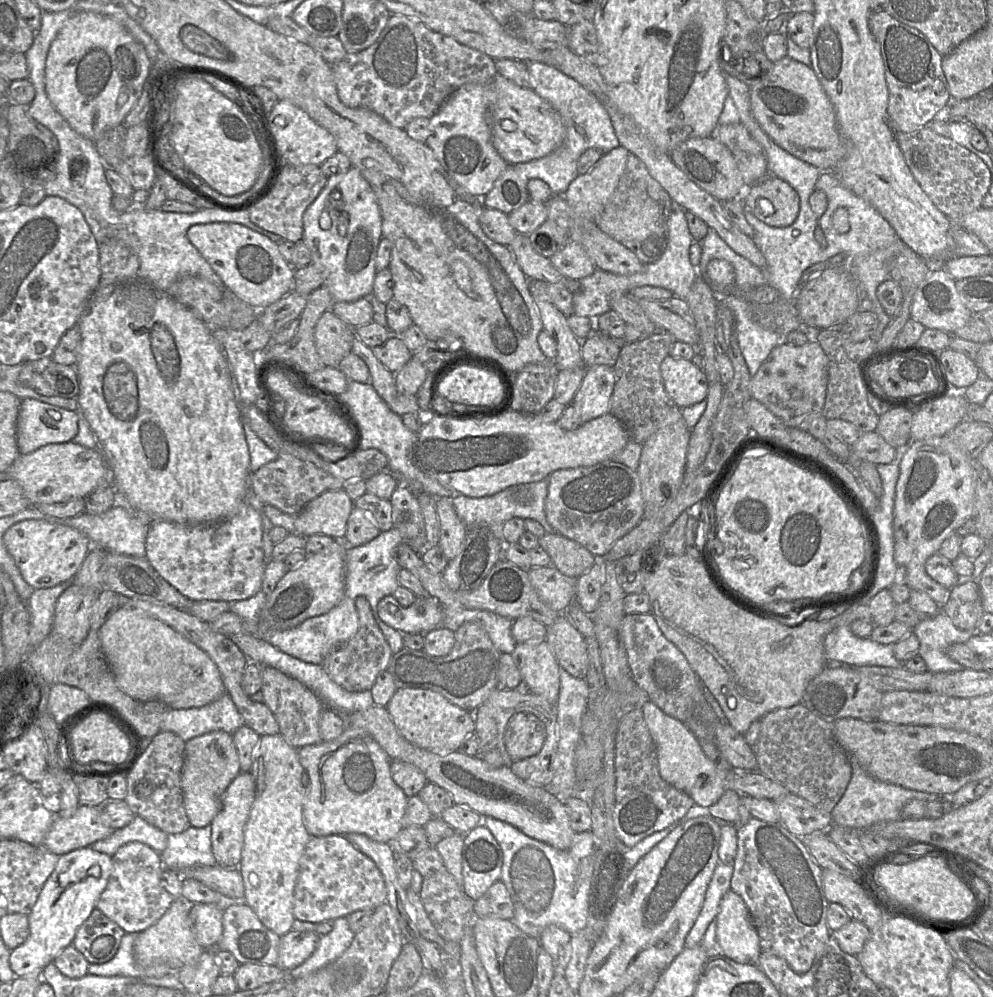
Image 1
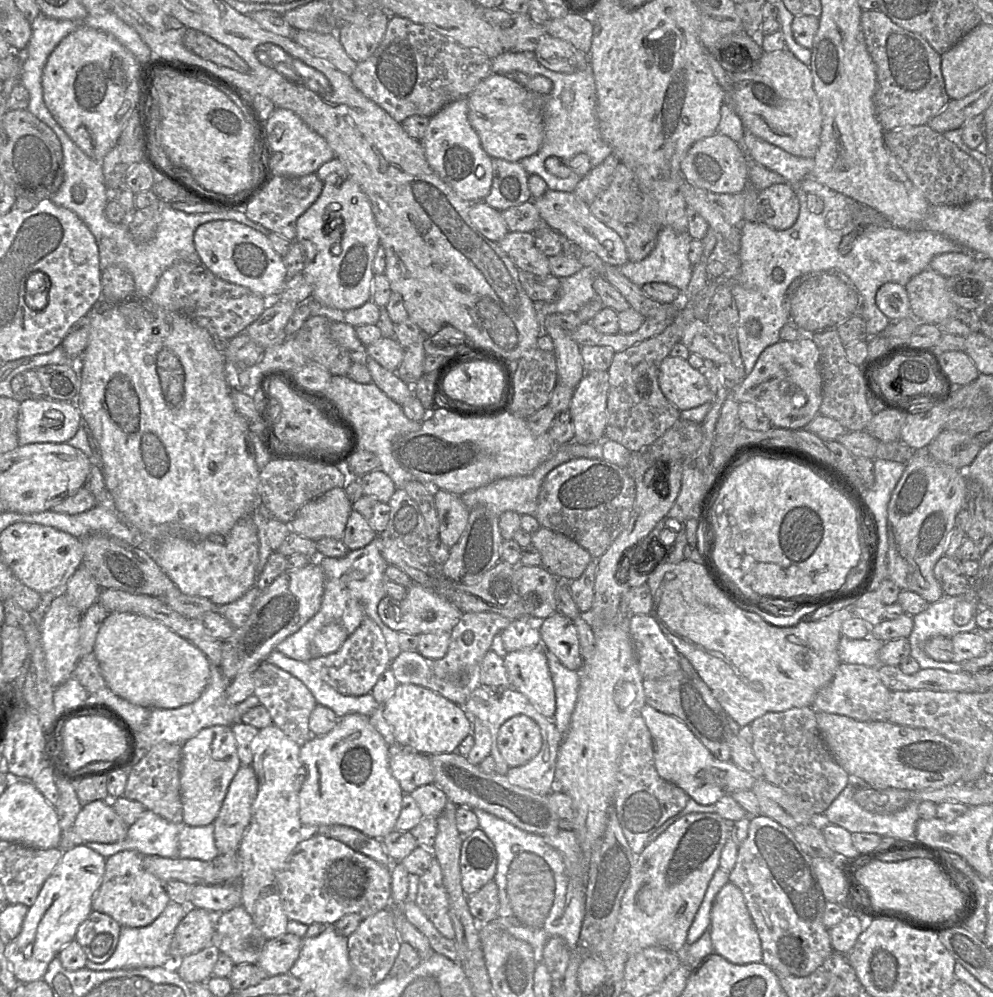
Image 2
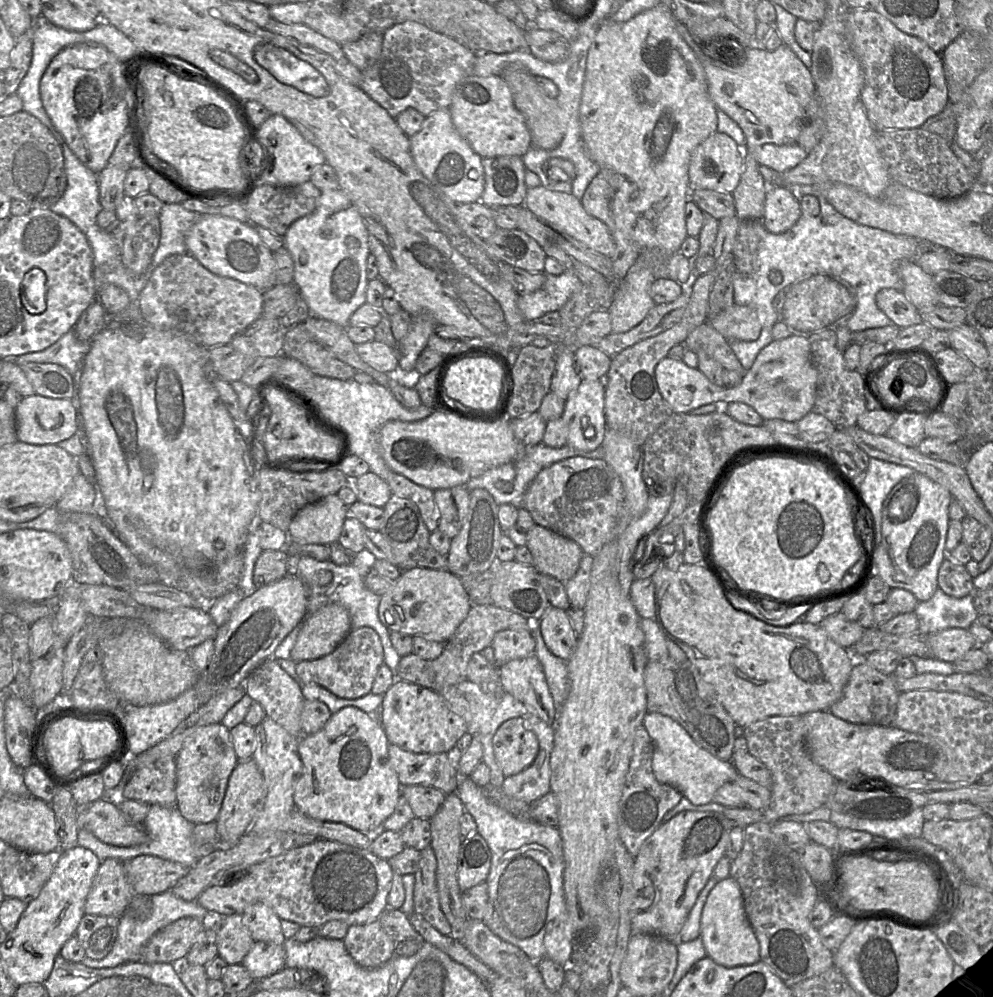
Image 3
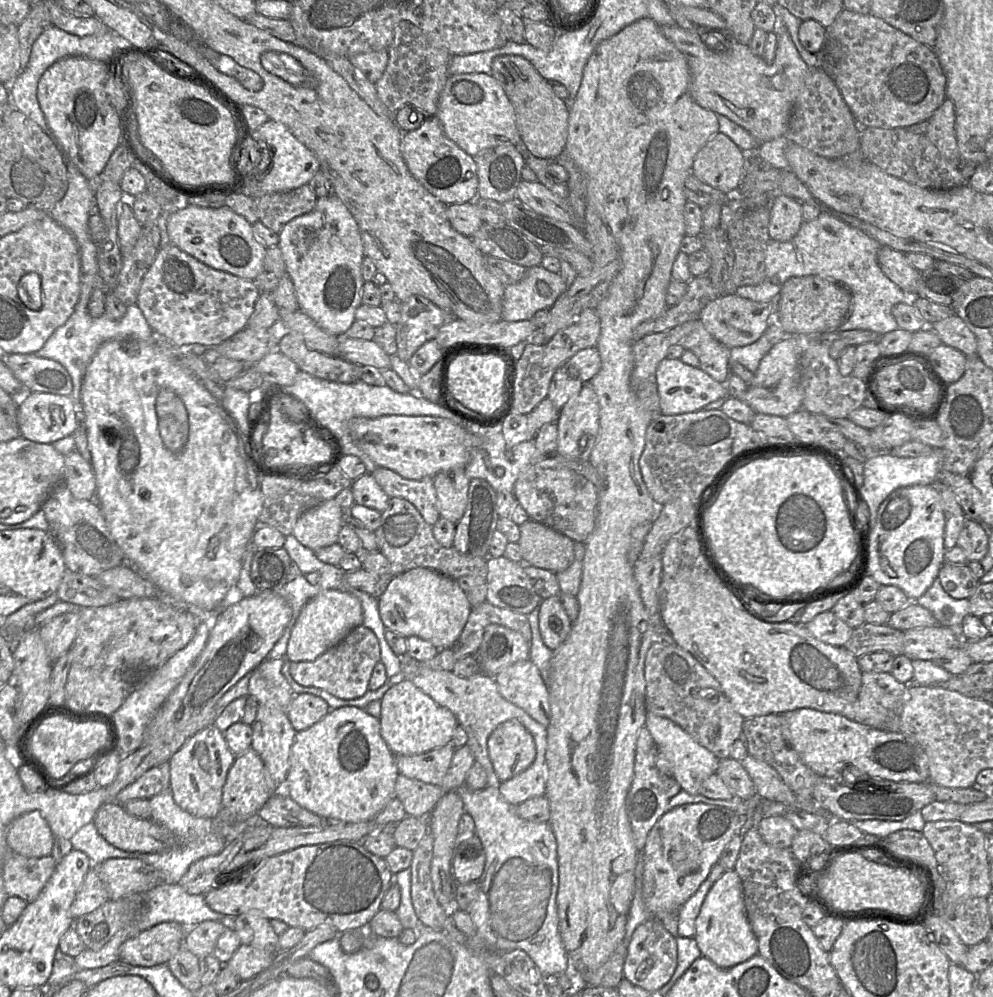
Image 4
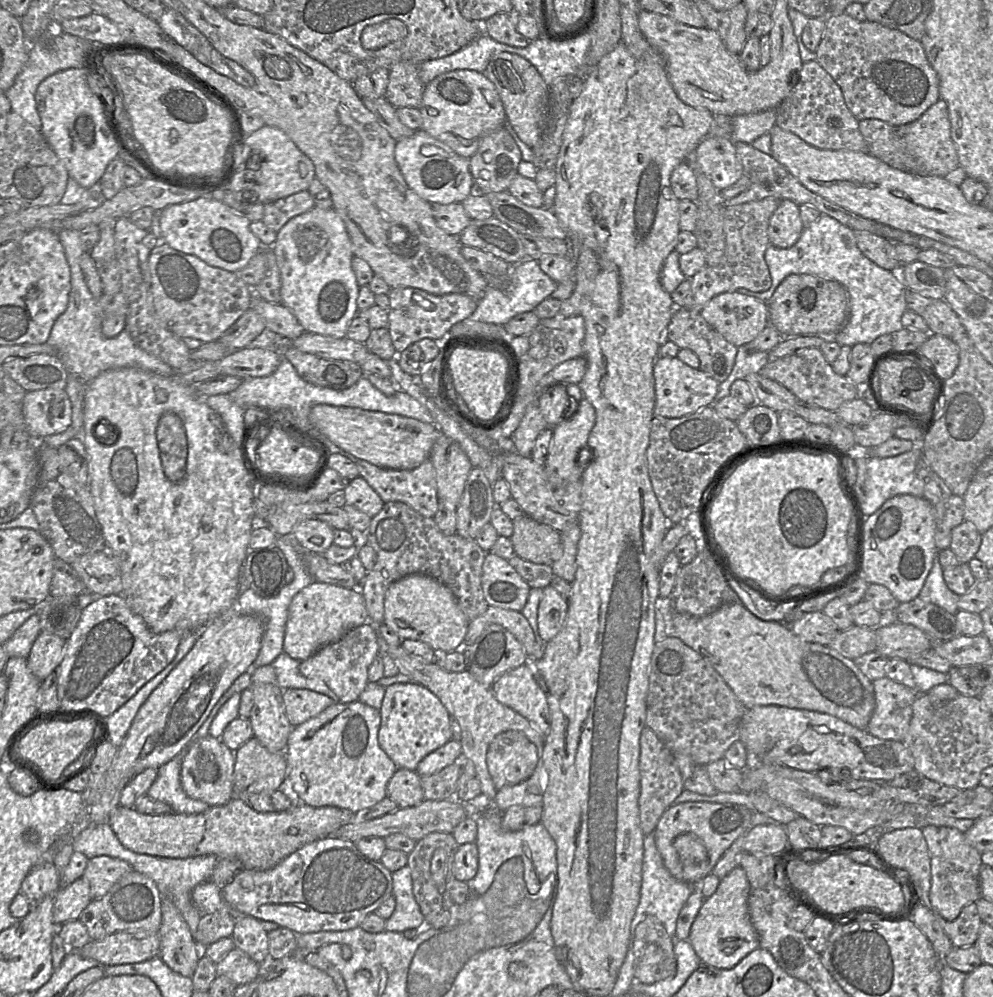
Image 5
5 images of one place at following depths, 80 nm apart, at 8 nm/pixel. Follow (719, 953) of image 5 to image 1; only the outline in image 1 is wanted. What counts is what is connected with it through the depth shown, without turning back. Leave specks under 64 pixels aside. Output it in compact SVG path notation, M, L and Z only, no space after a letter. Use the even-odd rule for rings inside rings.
M729 890L722 898L716 916L717 948L722 955L739 964L756 964L760 954L760 940L743 899Z

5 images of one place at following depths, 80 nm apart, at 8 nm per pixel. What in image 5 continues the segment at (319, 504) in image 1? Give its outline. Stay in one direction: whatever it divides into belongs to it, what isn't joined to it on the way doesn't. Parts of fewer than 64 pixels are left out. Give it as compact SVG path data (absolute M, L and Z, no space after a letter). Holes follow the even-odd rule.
M318 519L301 521L293 534L303 548L319 554L323 554L334 540L334 528Z

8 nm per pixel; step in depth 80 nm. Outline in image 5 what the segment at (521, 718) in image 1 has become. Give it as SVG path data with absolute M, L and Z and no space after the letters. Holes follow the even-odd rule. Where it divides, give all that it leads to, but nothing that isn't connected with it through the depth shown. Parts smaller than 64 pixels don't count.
M521 732L498 734L486 754L488 772L496 790L527 779L538 763L536 746Z

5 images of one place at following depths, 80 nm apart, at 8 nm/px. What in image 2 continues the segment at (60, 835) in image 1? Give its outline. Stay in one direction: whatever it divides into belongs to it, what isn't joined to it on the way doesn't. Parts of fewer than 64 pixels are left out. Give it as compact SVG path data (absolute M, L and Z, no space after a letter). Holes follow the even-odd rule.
M96 800L82 805L73 825L66 831L61 831L59 847L63 850L88 842L115 843L127 836L128 825L117 815L110 800Z

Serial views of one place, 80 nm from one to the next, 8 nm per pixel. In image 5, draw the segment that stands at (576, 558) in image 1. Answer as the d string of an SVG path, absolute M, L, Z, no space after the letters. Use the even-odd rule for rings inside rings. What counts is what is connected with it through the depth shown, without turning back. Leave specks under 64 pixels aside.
M523 515L513 521L510 540L515 554L521 559L551 566L561 558L561 533L546 524Z

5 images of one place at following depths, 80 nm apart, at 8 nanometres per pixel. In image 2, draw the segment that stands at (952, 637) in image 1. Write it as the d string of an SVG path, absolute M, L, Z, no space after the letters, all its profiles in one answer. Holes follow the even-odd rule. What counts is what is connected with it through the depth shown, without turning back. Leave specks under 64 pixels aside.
M944 594L938 601L929 603L923 612L913 616L913 629L908 637L911 654L921 669L942 669L956 673L963 671L960 663L936 661L923 650L925 642L936 636L951 638L961 632L972 632L976 627L976 615L965 625L957 625L953 620L953 612L962 595Z

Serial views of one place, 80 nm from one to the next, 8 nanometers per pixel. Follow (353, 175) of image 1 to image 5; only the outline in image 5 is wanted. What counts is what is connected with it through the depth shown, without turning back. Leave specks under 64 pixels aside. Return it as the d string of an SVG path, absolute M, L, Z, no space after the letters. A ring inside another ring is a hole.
M314 206L291 218L273 244L281 276L282 304L293 312L305 332L342 338L357 315L359 285L352 269L355 257L345 224L337 212Z

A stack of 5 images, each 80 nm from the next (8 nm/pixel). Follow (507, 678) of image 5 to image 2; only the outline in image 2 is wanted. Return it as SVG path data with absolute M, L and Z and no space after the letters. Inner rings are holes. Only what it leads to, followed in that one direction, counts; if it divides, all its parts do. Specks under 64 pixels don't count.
M529 647L504 656L510 687L522 693L549 719L554 719L556 696L543 647Z

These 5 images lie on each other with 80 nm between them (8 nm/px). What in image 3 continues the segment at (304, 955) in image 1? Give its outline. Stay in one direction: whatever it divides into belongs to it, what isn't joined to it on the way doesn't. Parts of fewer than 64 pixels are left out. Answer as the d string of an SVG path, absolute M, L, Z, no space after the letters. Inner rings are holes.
M255 942L241 964L255 981L269 977L286 966L284 944Z

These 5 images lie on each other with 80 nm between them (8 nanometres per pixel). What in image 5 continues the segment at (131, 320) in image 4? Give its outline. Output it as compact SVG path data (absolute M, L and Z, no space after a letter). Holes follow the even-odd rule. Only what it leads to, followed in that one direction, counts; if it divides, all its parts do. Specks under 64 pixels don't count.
M62 244L71 272L71 290L65 312L55 321L46 343L54 348L54 355L64 365L68 374L77 377L87 385L102 372L120 368L137 368L154 371L162 376L174 372L173 367L142 350L124 329L117 336L107 338L102 333L103 311L112 300L112 295L102 295L99 300L93 297L87 287L79 261L69 262L67 252Z

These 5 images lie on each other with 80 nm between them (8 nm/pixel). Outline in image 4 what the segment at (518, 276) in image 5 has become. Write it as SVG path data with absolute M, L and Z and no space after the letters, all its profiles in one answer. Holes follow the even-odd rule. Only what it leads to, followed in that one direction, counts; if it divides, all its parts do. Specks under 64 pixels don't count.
M541 265L526 269L525 276L519 282L505 286L502 300L503 320L529 320L538 310L550 309L568 289L559 272L550 272ZM539 282L545 282L549 286L549 296L539 293Z

